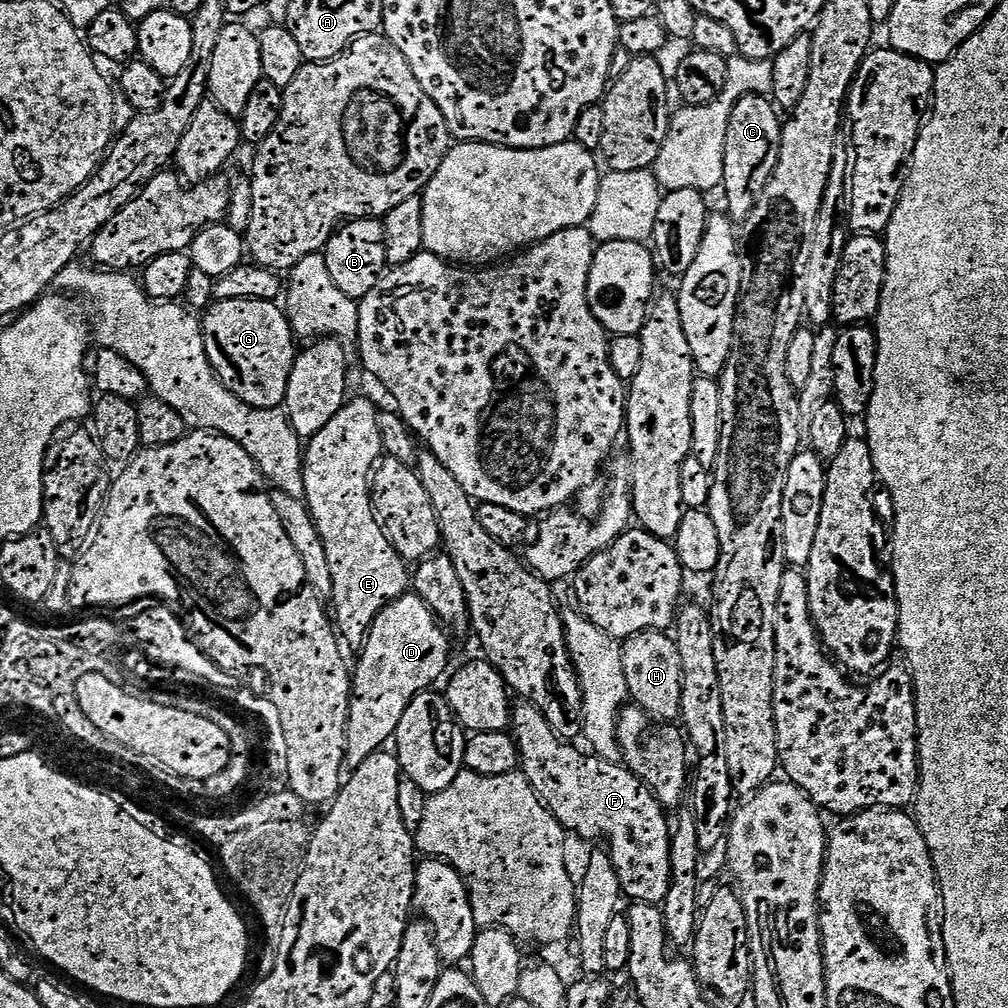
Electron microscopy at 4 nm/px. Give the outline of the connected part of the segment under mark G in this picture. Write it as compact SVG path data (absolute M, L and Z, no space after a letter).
M216 300L203 313L202 316L202 339L204 341L204 349L206 350L206 358L210 358L210 366L216 371L216 377L232 391L242 402L246 402L251 408L280 408L284 404L286 398L286 390L290 382L290 370L294 366L298 355L297 337L292 331L292 324L288 321L288 313L283 307L279 308L279 303L271 300Z

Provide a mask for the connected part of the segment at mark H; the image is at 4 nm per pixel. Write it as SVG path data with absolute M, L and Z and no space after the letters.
M667 631L634 634L623 641L624 673L631 703L648 713L656 722L676 722L681 719L682 688L678 684L678 670L682 668L682 654L675 639Z

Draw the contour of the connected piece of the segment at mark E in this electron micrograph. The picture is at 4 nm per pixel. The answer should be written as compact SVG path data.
M366 398L347 401L342 410L307 441L304 449L303 497L311 516L316 520L320 537L326 546L326 559L330 562L330 599L336 606L334 624L343 643L353 644L356 650L360 650L368 639L374 618L378 618L385 606L405 595L410 588L409 565L386 538L382 526L376 520L376 512L372 509L371 477L384 452L379 435L379 411Z

